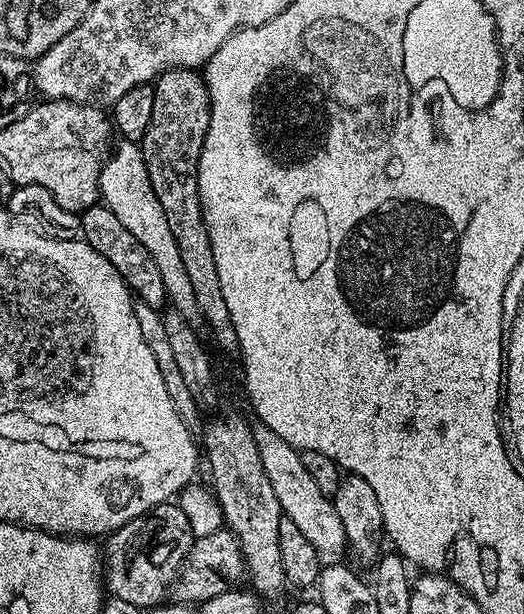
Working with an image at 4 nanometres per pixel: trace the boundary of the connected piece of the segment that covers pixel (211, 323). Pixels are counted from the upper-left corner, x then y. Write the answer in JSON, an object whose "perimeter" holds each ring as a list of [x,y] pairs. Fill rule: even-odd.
{"perimeter":[[[175,67],[158,75],[153,91],[155,109],[151,112],[151,125],[139,144],[142,158],[160,207],[167,216],[168,227],[179,246],[204,325],[208,332],[213,333],[219,349],[236,351],[235,324],[231,324],[231,312],[227,308],[227,300],[223,300],[223,284],[219,284],[219,268],[215,268],[215,252],[211,252],[213,239],[205,227],[199,200],[199,156],[203,152],[211,120],[210,93],[205,76],[196,69]]]}

